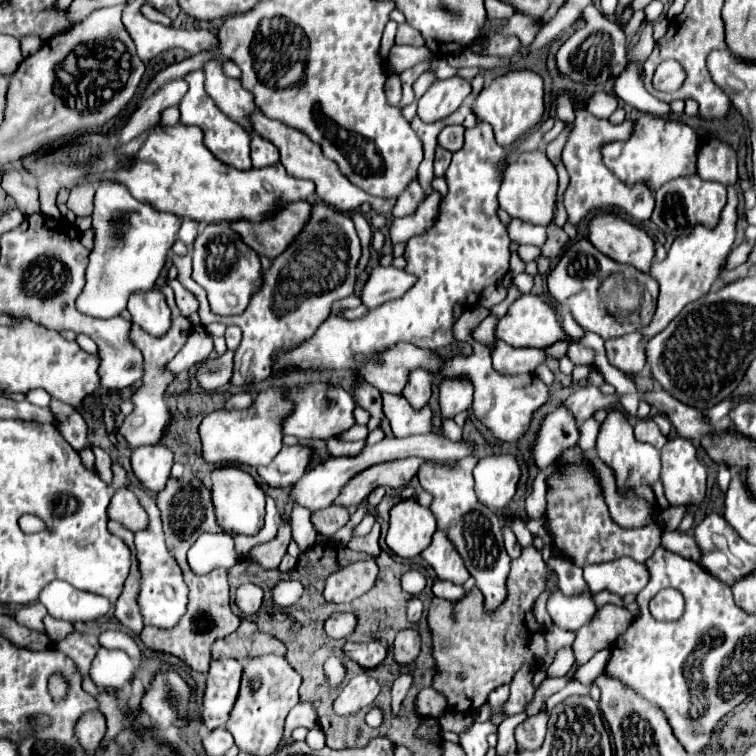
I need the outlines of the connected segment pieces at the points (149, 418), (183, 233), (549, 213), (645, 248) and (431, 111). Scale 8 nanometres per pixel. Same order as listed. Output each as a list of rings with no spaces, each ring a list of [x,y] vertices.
[[[162,286],[162,292],[164,296],[168,298],[168,306],[172,310],[172,326],[170,330],[160,336],[160,338],[154,338],[138,328],[132,326],[132,342],[142,350],[144,354],[144,386],[132,396],[132,402],[134,402],[134,412],[130,416],[124,418],[122,426],[118,428],[116,432],[116,438],[122,442],[126,442],[130,448],[136,448],[136,446],[146,446],[146,444],[160,444],[162,442],[162,432],[166,432],[166,424],[172,424],[172,412],[164,400],[164,392],[172,380],[174,380],[174,374],[170,370],[166,370],[166,364],[180,352],[180,348],[186,344],[190,332],[192,332],[192,324],[188,318],[184,318],[180,314],[180,310],[176,308],[174,304],[174,292],[170,286]]]
[[[183,219],[180,230],[178,231],[178,238],[180,238],[184,244],[192,244],[194,238],[198,236],[198,228],[200,228],[198,222],[194,222],[194,220],[190,219]]]
[[[536,150],[536,152],[522,154],[514,164],[510,164],[504,170],[502,186],[500,186],[500,192],[498,192],[498,204],[512,218],[520,218],[524,222],[546,226],[554,216],[556,190],[558,190],[556,168],[554,168],[554,164],[548,160],[548,156],[544,152]]]
[[[600,212],[588,220],[588,240],[616,262],[648,272],[654,258],[652,238],[612,212]]]
[[[454,76],[448,80],[436,80],[428,92],[418,100],[418,116],[422,122],[436,122],[450,116],[462,100],[472,92],[470,82]]]

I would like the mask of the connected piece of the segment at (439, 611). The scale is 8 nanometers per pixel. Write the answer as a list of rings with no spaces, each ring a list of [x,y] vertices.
[[[524,548],[522,556],[518,560],[512,560],[512,570],[508,574],[508,598],[506,602],[496,610],[496,612],[486,612],[482,604],[482,594],[478,588],[472,588],[460,602],[448,602],[442,598],[434,598],[428,610],[428,626],[432,634],[432,658],[434,658],[434,680],[432,688],[440,692],[446,698],[446,712],[466,712],[474,714],[482,704],[486,704],[488,694],[502,686],[510,684],[514,672],[524,664],[532,662],[538,664],[546,656],[546,640],[544,640],[544,630],[536,622],[532,614],[532,606],[536,598],[544,592],[544,586],[552,578],[552,570],[546,566],[542,560],[542,554],[536,548]]]

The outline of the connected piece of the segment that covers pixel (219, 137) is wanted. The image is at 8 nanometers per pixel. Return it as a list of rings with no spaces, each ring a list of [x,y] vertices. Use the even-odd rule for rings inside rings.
[[[200,70],[190,72],[186,76],[186,82],[188,82],[190,88],[188,88],[186,96],[182,98],[182,102],[178,106],[180,114],[182,114],[180,122],[202,128],[204,144],[206,144],[206,148],[210,148],[210,152],[218,160],[222,160],[222,162],[226,162],[226,164],[230,164],[232,168],[238,168],[238,170],[250,170],[252,168],[252,162],[250,162],[250,156],[248,156],[250,154],[250,132],[246,132],[240,124],[234,124],[234,120],[230,120],[222,110],[218,110],[214,100],[204,90],[204,74]]]

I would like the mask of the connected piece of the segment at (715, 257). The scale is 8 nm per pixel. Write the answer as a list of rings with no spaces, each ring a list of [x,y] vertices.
[[[728,186],[728,204],[722,210],[720,224],[714,230],[698,226],[692,230],[690,236],[676,238],[668,250],[666,260],[652,264],[650,276],[654,276],[654,280],[658,280],[658,284],[660,284],[660,302],[658,302],[654,320],[646,328],[642,328],[642,336],[646,336],[650,340],[658,332],[662,332],[670,324],[670,320],[676,318],[688,302],[698,300],[712,288],[712,284],[720,276],[720,266],[726,260],[728,252],[732,250],[732,242],[736,238],[736,206],[738,206],[736,190]]]

